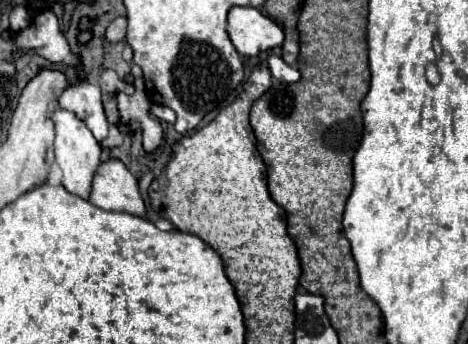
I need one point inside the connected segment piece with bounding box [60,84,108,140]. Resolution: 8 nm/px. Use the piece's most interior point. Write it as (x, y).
(84, 100)

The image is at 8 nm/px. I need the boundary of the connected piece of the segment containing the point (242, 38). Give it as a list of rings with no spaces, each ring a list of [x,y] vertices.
[[[234,6],[228,12],[228,36],[242,56],[258,56],[284,42],[284,32],[274,20],[244,6]]]

